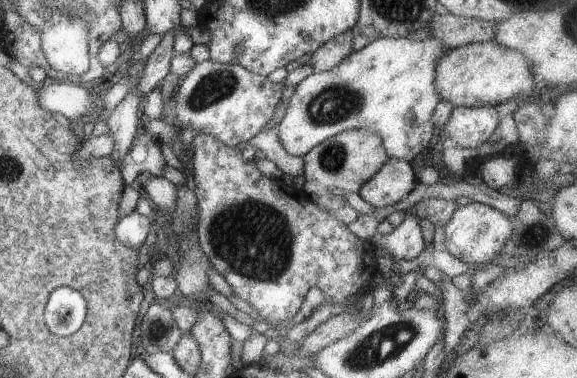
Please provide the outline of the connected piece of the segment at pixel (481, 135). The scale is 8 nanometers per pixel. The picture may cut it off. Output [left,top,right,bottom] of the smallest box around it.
[441,106,498,149]

